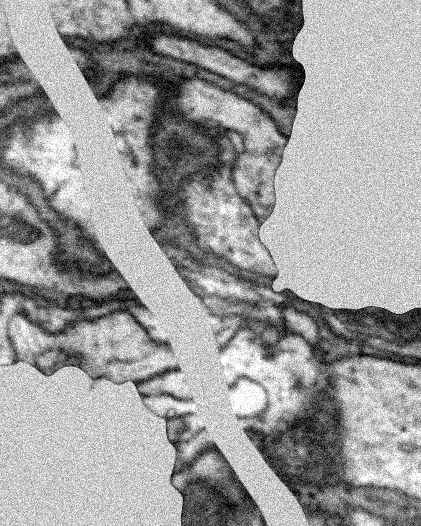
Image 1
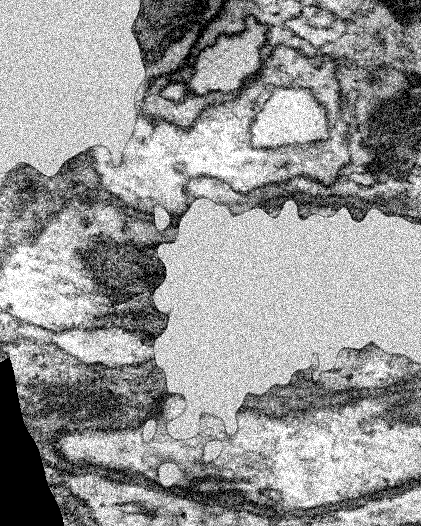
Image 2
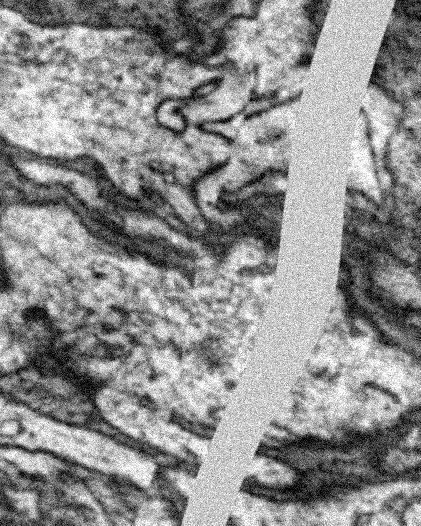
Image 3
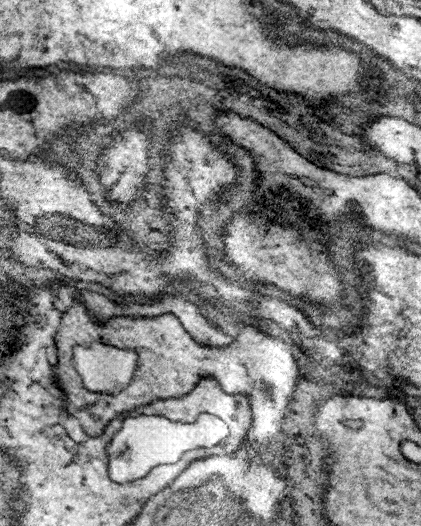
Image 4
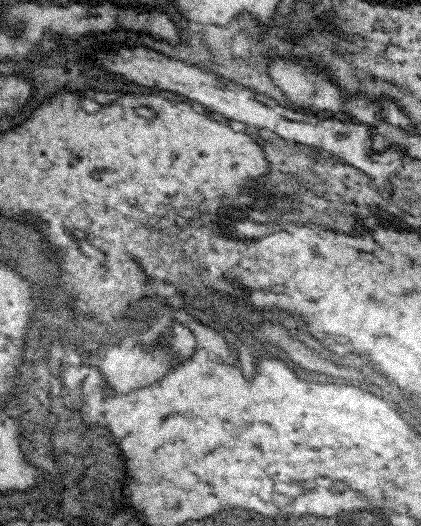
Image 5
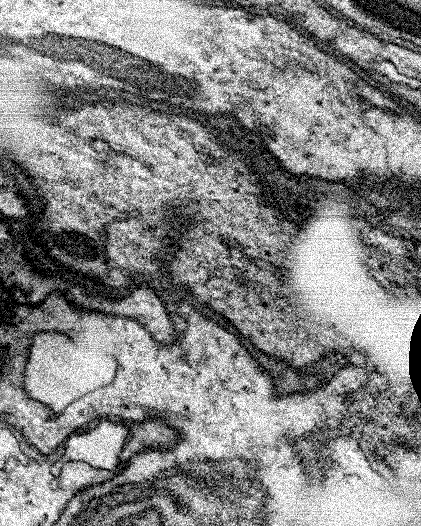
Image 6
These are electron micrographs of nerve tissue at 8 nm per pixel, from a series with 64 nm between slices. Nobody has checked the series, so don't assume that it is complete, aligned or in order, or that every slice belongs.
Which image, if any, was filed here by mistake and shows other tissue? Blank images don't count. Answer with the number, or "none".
none

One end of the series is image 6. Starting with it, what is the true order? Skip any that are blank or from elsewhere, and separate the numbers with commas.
6, 2, 4, 1, 3, 5

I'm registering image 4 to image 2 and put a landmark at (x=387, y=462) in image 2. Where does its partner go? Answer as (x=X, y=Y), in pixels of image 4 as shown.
(x=155, y=9)

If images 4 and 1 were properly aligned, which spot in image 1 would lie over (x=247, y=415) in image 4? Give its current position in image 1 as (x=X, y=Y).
(x=283, y=376)

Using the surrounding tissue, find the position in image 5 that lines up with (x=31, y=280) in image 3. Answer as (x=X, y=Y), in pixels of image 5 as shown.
(x=374, y=261)

